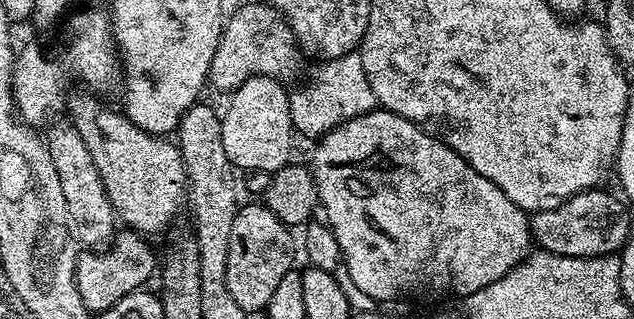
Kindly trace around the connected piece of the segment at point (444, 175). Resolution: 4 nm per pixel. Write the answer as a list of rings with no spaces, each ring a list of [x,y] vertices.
[[[374,110],[332,128],[327,135],[316,141],[317,149],[313,152],[311,171],[317,187],[319,208],[322,213],[325,211],[324,223],[328,224],[335,238],[339,238],[343,267],[347,270],[347,274],[351,274],[351,282],[355,282],[359,290],[364,290],[370,298],[378,302],[397,300],[400,296],[425,296],[428,292],[438,292],[441,296],[467,298],[483,290],[483,286],[499,282],[503,274],[507,274],[530,255],[531,245],[534,243],[531,220],[527,213],[519,206],[515,206],[515,202],[511,202],[511,198],[507,198],[507,194],[503,194],[503,190],[499,190],[495,182],[483,178],[483,174],[474,170],[453,147],[436,140],[433,136],[428,136],[421,128],[424,127],[402,116],[396,116],[393,112]]]

